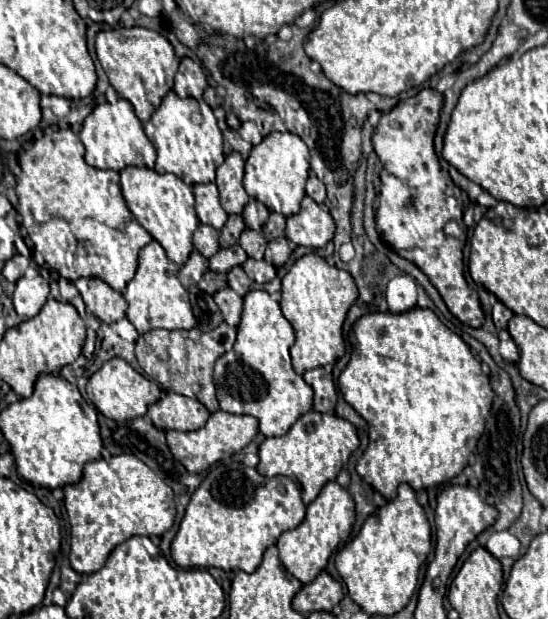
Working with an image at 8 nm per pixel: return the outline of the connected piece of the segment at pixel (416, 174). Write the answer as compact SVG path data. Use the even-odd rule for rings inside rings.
M425 88L417 96L399 102L393 110L385 112L373 130L373 148L383 164L381 188L379 188L379 208L377 208L377 228L383 240L403 258L417 264L439 290L447 308L461 322L479 328L483 324L483 310L477 292L467 284L463 276L463 246L467 240L467 230L463 224L463 190L441 170L437 154L433 150L433 136L439 124L439 112L443 106L443 94Z

